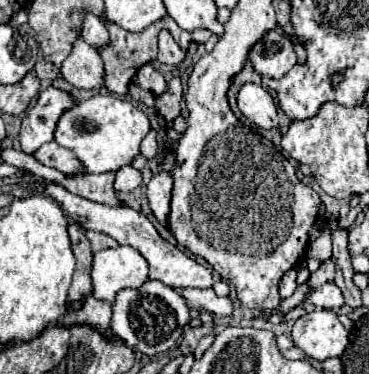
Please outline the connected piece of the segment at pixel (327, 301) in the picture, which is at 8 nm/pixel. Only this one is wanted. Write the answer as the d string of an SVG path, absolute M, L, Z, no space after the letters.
M327 282L319 290L315 290L315 294L311 294L311 298L307 302L317 306L317 308L339 310L345 304L345 298L343 298L343 292L339 290L339 286L335 282Z

